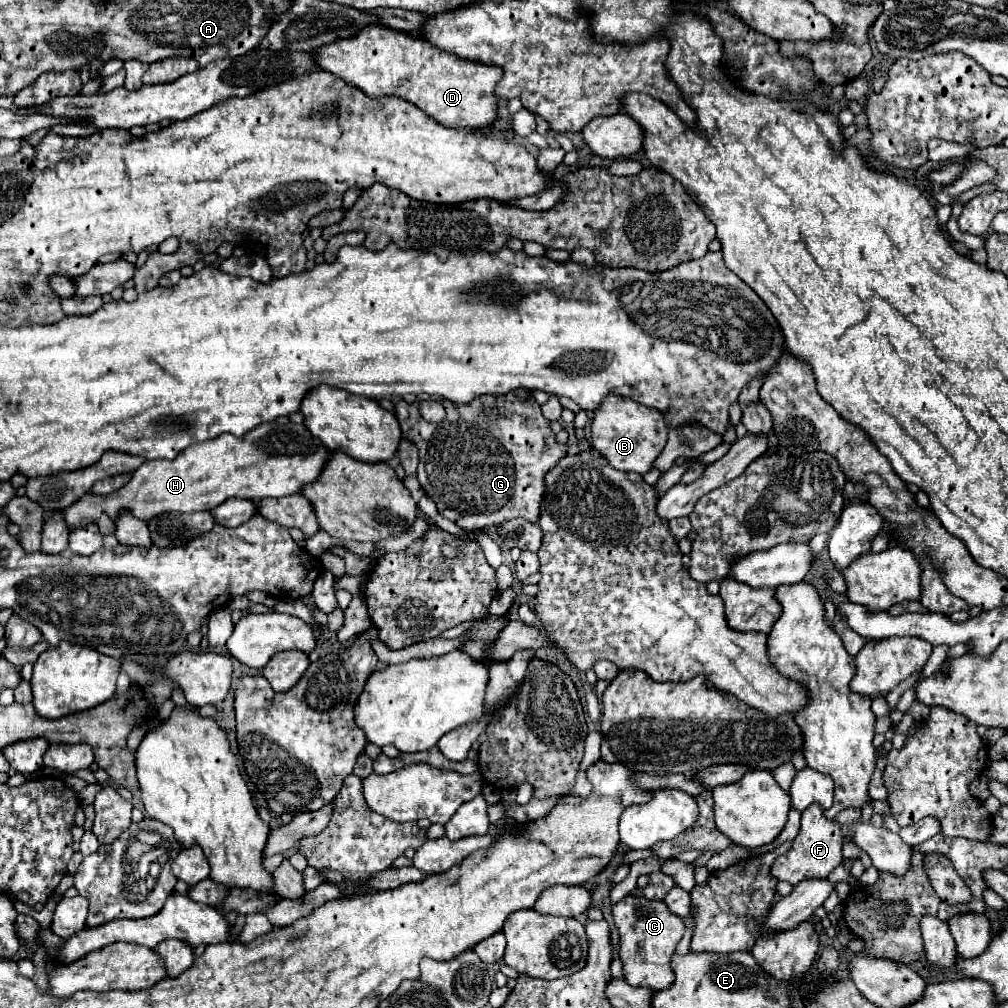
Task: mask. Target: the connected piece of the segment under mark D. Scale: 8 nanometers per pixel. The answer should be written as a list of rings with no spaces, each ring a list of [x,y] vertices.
[[[371,25],[357,37],[319,47],[317,63],[371,97],[397,95],[411,101],[445,127],[483,131],[497,119],[495,85],[503,77],[501,67],[461,59],[405,31]]]

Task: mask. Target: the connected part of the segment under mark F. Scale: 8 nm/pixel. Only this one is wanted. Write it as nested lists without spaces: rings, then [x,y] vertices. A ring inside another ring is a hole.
[[[811,805],[803,811],[801,815],[801,829],[799,835],[795,837],[791,849],[781,855],[775,865],[771,867],[771,875],[777,877],[779,881],[787,881],[791,885],[797,885],[803,879],[811,877],[827,877],[841,861],[843,861],[843,831],[839,823],[831,821],[825,817],[825,809],[821,805]]]

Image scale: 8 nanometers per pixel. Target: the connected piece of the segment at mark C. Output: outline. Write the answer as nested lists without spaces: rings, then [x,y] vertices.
[[[627,895],[613,905],[613,919],[619,929],[621,949],[619,957],[623,961],[625,979],[629,985],[649,987],[651,991],[663,991],[673,985],[671,953],[685,933],[685,923],[681,917],[675,917],[663,901],[649,901],[647,897]]]

